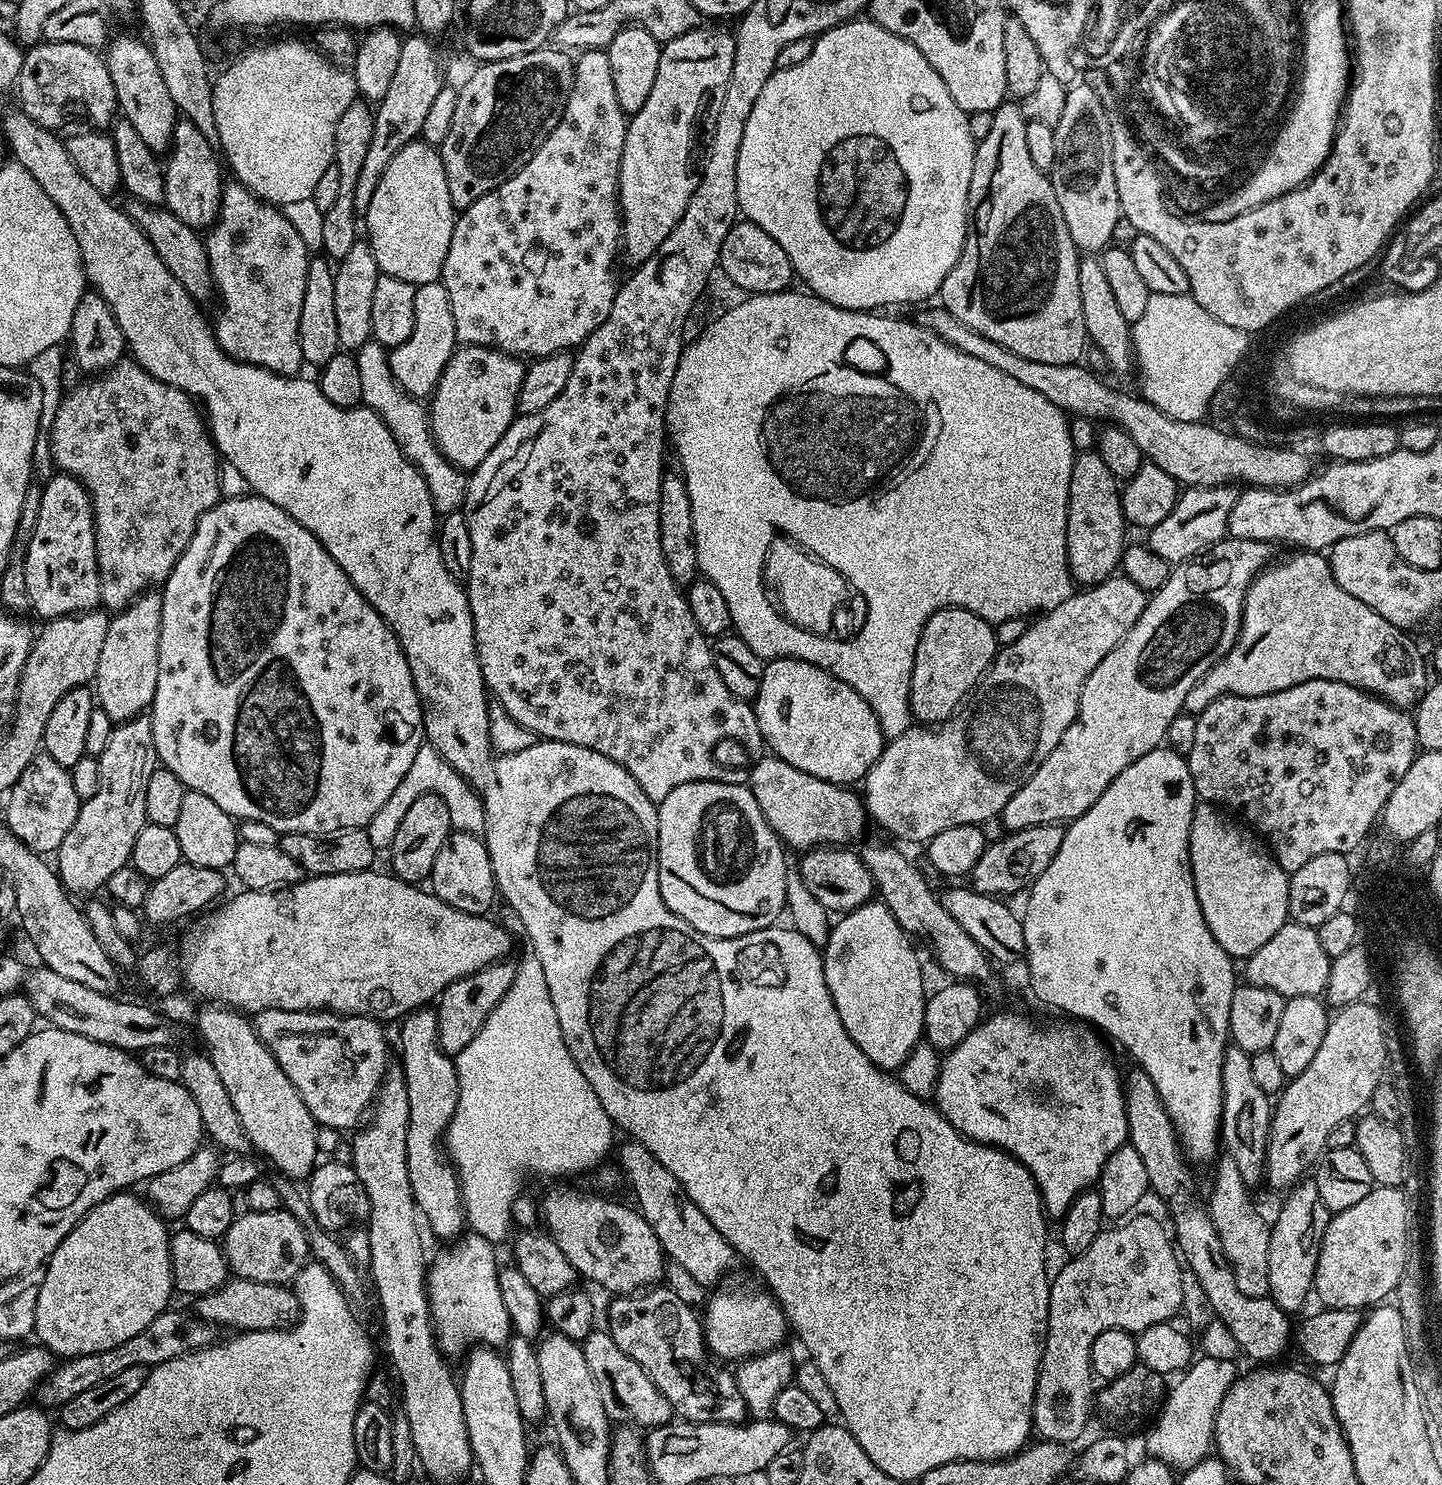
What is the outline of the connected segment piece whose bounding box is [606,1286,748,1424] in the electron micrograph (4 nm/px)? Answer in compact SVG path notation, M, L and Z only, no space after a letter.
M653 1286L635 1294L620 1294L608 1308L606 1330L666 1394L673 1413L690 1424L743 1424L748 1407L738 1382L717 1362L704 1340L704 1325L697 1309L670 1294L666 1286Z

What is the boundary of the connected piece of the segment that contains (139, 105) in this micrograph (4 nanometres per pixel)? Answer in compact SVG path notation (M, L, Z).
M113 35L106 45L104 61L110 70L110 82L114 82L119 115L128 120L154 153L165 153L171 147L178 111L151 48L136 36Z

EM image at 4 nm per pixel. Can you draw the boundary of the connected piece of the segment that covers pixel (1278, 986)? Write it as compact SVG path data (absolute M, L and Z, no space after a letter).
M1289 922L1270 938L1270 942L1258 946L1252 956L1242 964L1242 976L1254 986L1266 986L1285 998L1290 996L1320 996L1328 987L1333 957L1326 954L1320 941L1320 933L1310 926Z

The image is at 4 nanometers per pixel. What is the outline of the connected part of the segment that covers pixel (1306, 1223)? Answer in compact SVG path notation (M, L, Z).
M1305 1178L1287 1193L1284 1205L1272 1220L1269 1234L1269 1290L1267 1295L1282 1311L1295 1314L1308 1296L1313 1295L1314 1274L1318 1266L1318 1254L1322 1246L1322 1238L1326 1234L1326 1226L1330 1219L1328 1207L1318 1198L1318 1186L1315 1179Z

